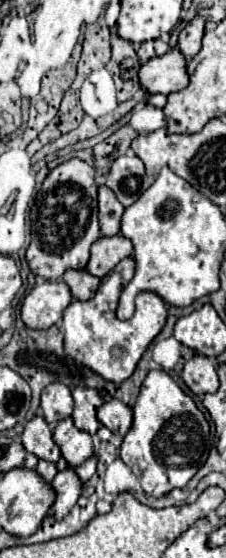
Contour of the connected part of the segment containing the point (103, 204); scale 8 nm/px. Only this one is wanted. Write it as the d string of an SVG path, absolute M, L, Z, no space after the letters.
M106 186L98 188L98 218L100 218L100 234L116 236L120 232L120 218L124 214L124 206L118 202L114 192Z

